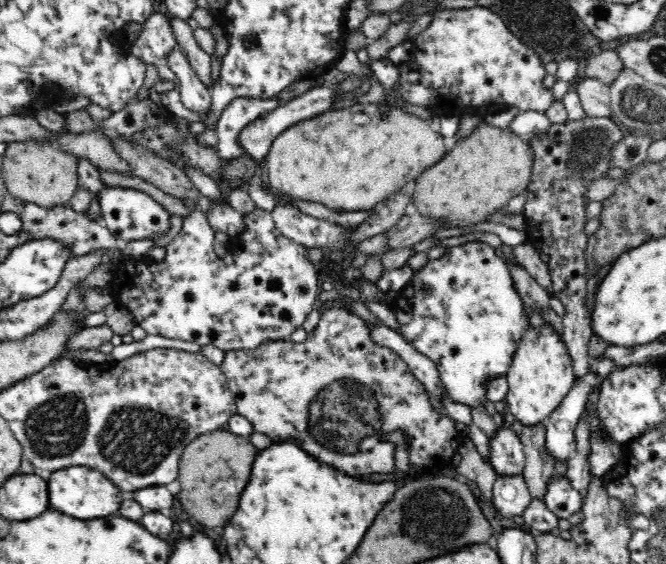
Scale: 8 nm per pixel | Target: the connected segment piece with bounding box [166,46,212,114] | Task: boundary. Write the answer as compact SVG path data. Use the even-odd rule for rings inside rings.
M176 47L168 52L168 67L178 78L178 92L182 104L194 112L206 114L212 108L212 95L208 87L200 81L195 69L189 64L189 58Z

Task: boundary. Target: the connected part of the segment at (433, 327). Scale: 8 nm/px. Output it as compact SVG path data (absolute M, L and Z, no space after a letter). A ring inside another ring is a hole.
M471 241L448 247L441 257L428 260L424 266L415 265L414 271L410 283L397 292L391 306L399 324L397 332L406 343L436 363L447 398L470 411L490 407L486 382L506 375L528 326L535 322L526 314L506 257L486 242Z

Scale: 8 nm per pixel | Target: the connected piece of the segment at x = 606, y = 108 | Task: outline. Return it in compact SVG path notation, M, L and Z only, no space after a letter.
M586 78L576 89L588 117L612 117L611 92L602 81Z

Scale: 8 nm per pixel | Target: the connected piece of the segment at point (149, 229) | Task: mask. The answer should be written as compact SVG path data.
M82 158L79 161L77 175L79 186L88 190L92 199L98 200L103 214L102 224L121 244L131 240L156 240L169 227L171 214L162 205L143 191L104 184L98 169L89 160Z

